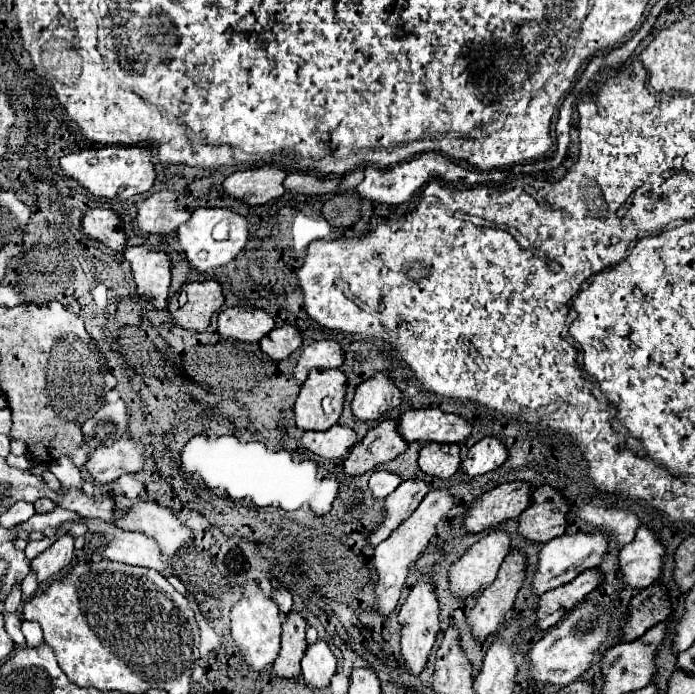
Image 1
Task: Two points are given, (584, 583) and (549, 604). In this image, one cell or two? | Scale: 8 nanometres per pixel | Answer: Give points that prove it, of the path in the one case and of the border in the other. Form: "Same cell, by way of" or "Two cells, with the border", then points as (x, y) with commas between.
Same cell, by way of (568, 594)

